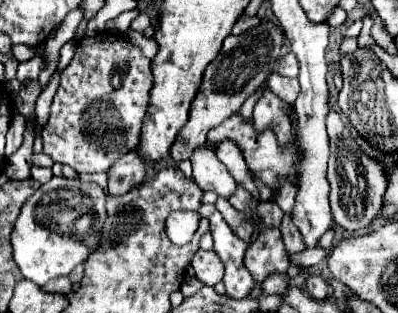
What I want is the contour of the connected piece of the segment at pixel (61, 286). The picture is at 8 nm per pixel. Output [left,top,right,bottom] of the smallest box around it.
[40,277,72,295]

